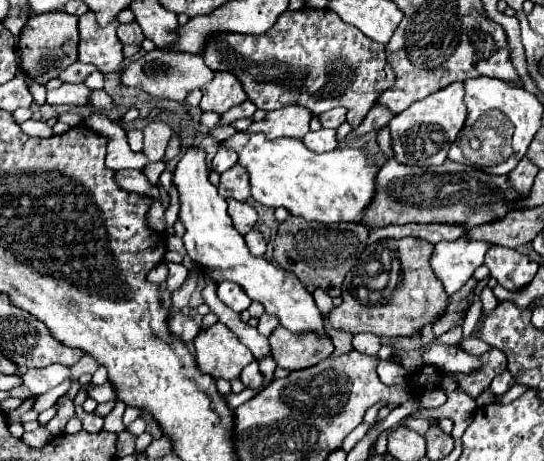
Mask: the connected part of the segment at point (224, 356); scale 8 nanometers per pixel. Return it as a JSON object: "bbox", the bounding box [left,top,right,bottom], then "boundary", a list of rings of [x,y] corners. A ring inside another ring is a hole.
{"bbox":[195,322,253,380],"boundary":[[[221,322],[199,332],[195,338],[195,360],[203,374],[235,380],[253,362],[251,352]]]}

